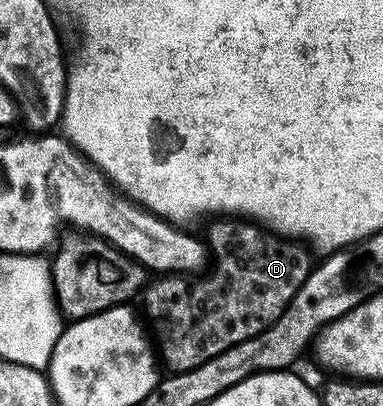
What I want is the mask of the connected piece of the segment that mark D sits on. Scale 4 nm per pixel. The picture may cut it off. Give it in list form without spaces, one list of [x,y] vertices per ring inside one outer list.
[[[220,216],[208,224],[206,245],[210,251],[210,269],[199,276],[173,272],[167,276],[156,276],[142,291],[144,310],[148,313],[146,322],[154,335],[159,357],[163,365],[165,362],[169,366],[169,371],[178,374],[198,368],[198,364],[214,360],[218,352],[226,352],[226,348],[234,348],[234,344],[242,344],[242,340],[250,340],[270,328],[270,324],[280,319],[290,300],[294,300],[294,292],[302,288],[314,265],[307,245],[291,238],[282,238],[257,223]]]

